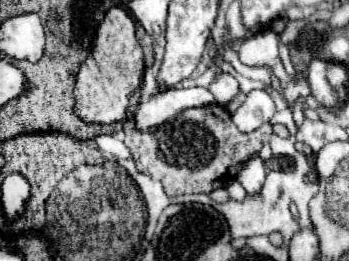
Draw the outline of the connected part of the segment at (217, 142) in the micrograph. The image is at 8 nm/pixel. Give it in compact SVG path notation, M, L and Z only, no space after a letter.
M219 104L187 108L181 114L177 114L173 120L157 126L151 132L139 132L133 128L131 122L125 122L125 144L129 146L129 150L133 154L137 170L161 180L167 196L181 196L181 194L195 194L195 192L211 194L211 190L225 184L225 180L229 180L229 176L231 176L231 180L235 180L239 174L239 166L251 158L259 156L259 150L263 148L265 142L269 142L271 134L273 134L271 124L263 124L261 128L257 128L251 134L239 132L235 128L235 124L231 122L229 112Z

